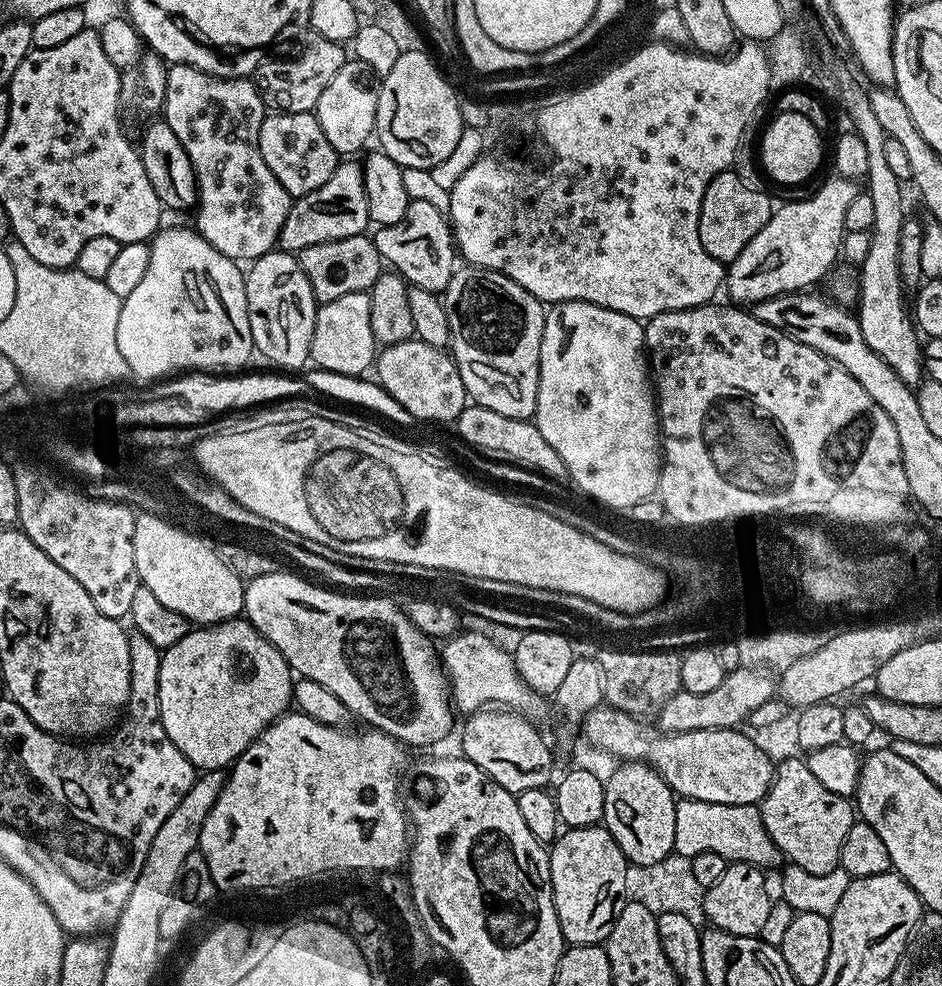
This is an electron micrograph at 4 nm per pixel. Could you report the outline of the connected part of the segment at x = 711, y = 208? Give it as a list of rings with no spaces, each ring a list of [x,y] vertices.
[[[732,170],[720,172],[706,186],[698,218],[698,238],[702,238],[702,250],[725,266],[742,254],[746,244],[766,226],[774,211],[774,203],[766,193],[743,184],[734,173]]]

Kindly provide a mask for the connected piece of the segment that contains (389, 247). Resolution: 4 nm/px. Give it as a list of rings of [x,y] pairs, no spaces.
[[[413,200],[401,220],[377,227],[375,231],[374,239],[383,263],[399,272],[409,285],[435,294],[446,290],[458,267],[458,249],[449,217],[443,211],[428,201]]]

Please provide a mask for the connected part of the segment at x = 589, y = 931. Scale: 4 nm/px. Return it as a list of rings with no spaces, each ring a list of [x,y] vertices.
[[[603,826],[561,831],[548,853],[554,910],[565,941],[572,946],[605,943],[625,903],[628,858]]]

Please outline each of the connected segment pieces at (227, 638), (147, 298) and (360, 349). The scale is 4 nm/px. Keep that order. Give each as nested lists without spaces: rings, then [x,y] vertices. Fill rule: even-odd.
[[[247,618],[223,620],[220,624],[196,626],[178,642],[174,642],[174,646],[163,649],[160,657],[160,669],[158,670],[160,721],[166,734],[170,734],[170,742],[174,742],[174,746],[178,746],[178,750],[182,750],[182,754],[186,754],[186,758],[192,763],[193,768],[197,770],[224,770],[236,763],[236,759],[268,729],[268,725],[273,724],[279,716],[283,716],[289,711],[292,704],[293,683],[294,673],[288,667],[286,658],[282,658],[280,651]]]
[[[164,226],[156,232],[150,241],[150,262],[146,266],[146,274],[142,274],[138,286],[130,290],[118,314],[118,349],[126,360],[129,373],[133,377],[136,375],[135,379],[140,382],[161,381],[189,370],[199,370],[204,374],[220,374],[225,371],[223,368],[240,370],[254,356],[246,306],[245,273],[241,265],[214,250],[214,246],[210,246],[199,232],[188,228]]]
[[[368,292],[358,294],[345,294],[343,298],[321,303],[316,309],[314,334],[312,335],[312,350],[310,360],[317,369],[332,371],[334,374],[363,377],[364,371],[373,367],[378,355],[378,345],[374,332],[370,330],[370,295]]]

